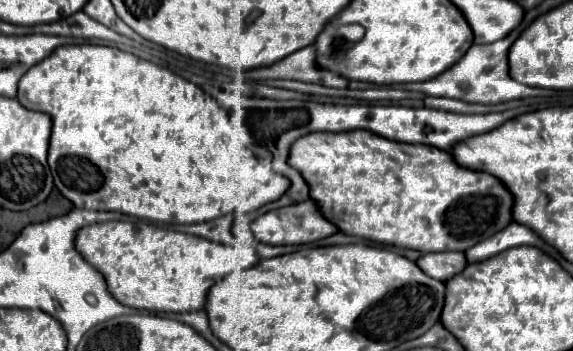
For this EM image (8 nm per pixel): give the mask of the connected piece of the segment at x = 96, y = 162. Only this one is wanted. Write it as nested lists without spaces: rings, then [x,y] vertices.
[[[64,45],[58,47],[48,59],[38,63],[36,67],[30,67],[24,79],[20,79],[18,87],[18,101],[34,111],[48,113],[52,117],[52,137],[50,137],[50,151],[48,151],[48,165],[54,177],[54,185],[60,189],[60,193],[74,203],[78,209],[90,209],[90,211],[120,211],[132,217],[148,219],[148,221],[160,221],[160,223],[204,223],[218,217],[224,217],[228,213],[248,213],[264,203],[280,199],[286,189],[290,187],[290,181],[282,175],[274,173],[270,167],[268,157],[258,147],[254,139],[254,149],[244,147],[238,141],[232,141],[232,123],[228,111],[208,93],[204,93],[198,85],[182,79],[180,75],[172,73],[166,67],[160,67],[156,63],[144,61],[132,53],[124,53],[114,47],[102,47],[102,45]]]

